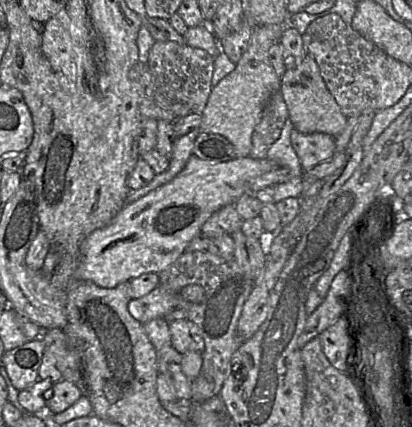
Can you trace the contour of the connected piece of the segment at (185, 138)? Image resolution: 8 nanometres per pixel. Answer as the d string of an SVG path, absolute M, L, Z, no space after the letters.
M199 128L180 137L175 137L168 168L164 172L156 174L145 186L136 190L128 190L125 204L136 201L176 177L185 167L188 159L192 155L195 139L201 130L202 129Z

